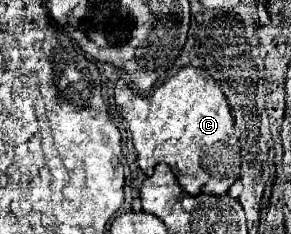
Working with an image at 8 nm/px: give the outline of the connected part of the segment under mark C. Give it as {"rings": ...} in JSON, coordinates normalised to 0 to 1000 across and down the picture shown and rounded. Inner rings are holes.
{"rings":[[[619,291],[598,325],[584,325],[557,368],[543,368],[515,410],[460,402],[440,376],[426,333],[399,350],[392,419],[412,487],[440,513],[440,538],[460,581],[460,624],[474,650],[474,701],[502,752],[522,752],[536,701],[570,692],[598,701],[598,735],[619,752],[639,735],[632,761],[674,744],[680,752],[680,829],[770,829],[784,821],[790,786],[825,744],[825,667],[818,667],[818,573],[804,547],[804,504],[790,487],[790,453],[763,410],[749,359],[687,291]]]}

